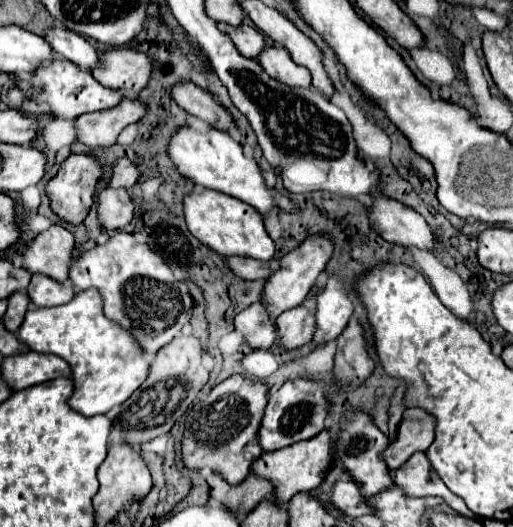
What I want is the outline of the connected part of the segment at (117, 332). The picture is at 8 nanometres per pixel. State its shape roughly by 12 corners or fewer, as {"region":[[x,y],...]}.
{"region":[[98,289],[32,307],[18,337],[68,361],[84,417],[122,405],[150,359]]}

